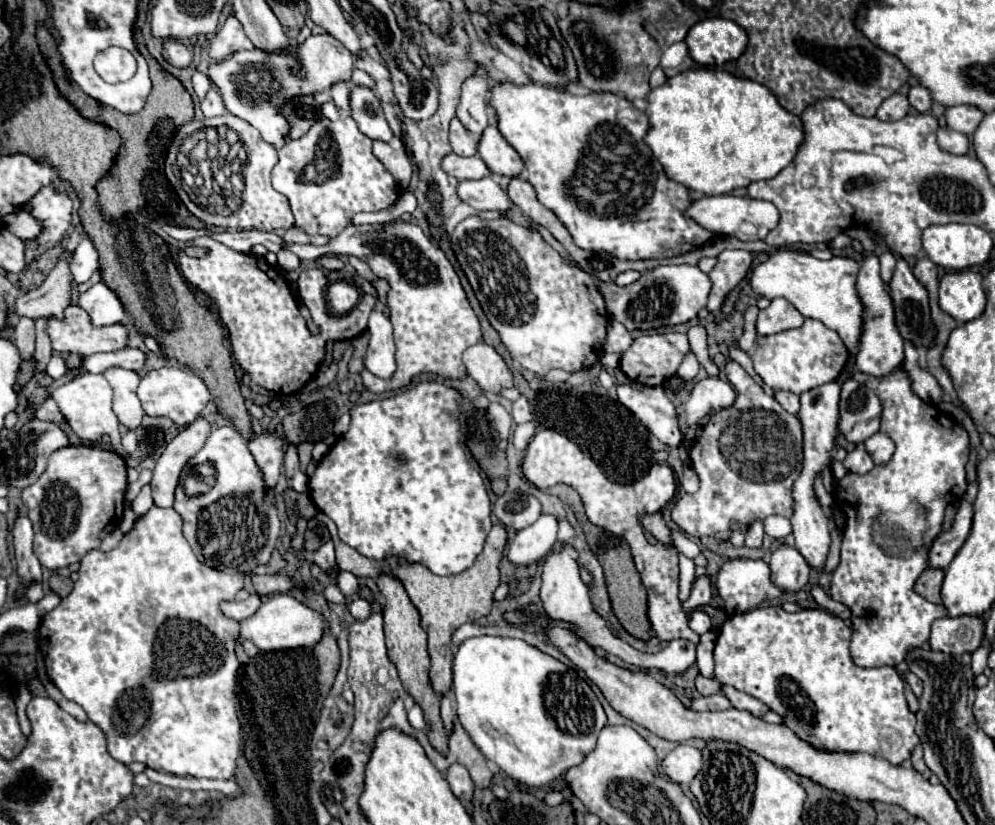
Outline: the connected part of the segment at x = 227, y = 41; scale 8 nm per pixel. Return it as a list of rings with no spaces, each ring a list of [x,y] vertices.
[[[228,17],[220,29],[210,41],[210,59],[212,61],[224,61],[236,51],[242,49],[254,49],[246,33],[242,33],[242,23],[236,17]]]

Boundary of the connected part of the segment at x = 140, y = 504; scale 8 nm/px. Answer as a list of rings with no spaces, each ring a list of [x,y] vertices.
[[[146,485],[146,487],[140,491],[140,495],[132,501],[132,505],[134,505],[136,519],[140,519],[142,515],[148,513],[148,509],[152,507],[152,497],[150,497],[150,487],[148,487],[148,485]]]

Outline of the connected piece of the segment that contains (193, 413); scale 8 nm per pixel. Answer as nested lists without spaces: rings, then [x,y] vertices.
[[[168,365],[168,367],[160,367],[160,369],[152,369],[144,375],[140,375],[140,385],[138,385],[138,397],[142,401],[142,407],[146,413],[158,413],[158,415],[166,415],[174,421],[174,427],[170,431],[174,431],[176,427],[180,425],[186,425],[186,423],[192,423],[196,417],[200,417],[202,409],[206,407],[206,403],[210,401],[210,393],[204,385],[204,381],[200,377],[194,377],[194,373],[178,367],[178,365]]]

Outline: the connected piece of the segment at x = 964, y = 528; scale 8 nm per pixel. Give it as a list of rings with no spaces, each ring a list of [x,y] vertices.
[[[966,501],[960,503],[958,513],[954,517],[952,529],[950,531],[942,531],[930,547],[928,553],[928,567],[934,569],[946,569],[950,565],[950,561],[954,559],[956,551],[964,545],[966,537],[970,535],[970,527],[972,527],[972,505],[966,505]]]

